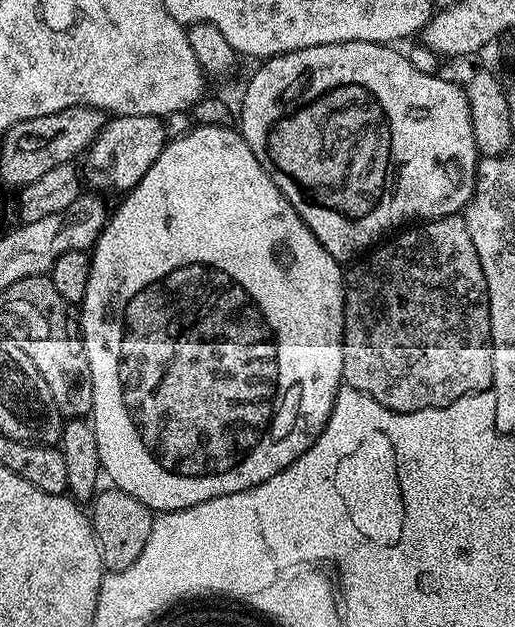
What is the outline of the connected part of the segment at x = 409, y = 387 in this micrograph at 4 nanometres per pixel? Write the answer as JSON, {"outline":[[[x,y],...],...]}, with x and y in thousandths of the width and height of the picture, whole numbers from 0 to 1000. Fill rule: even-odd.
{"outline":[[[899,344],[843,346],[825,351],[821,356],[802,357],[777,370],[767,373],[771,378],[763,384],[748,383],[736,394],[724,396],[713,405],[713,410],[717,408],[715,416],[707,416],[709,413],[693,415],[682,424],[685,429],[674,431],[668,445],[666,612],[674,619],[693,620],[711,630],[718,630],[718,636],[742,643],[744,652],[761,654],[767,659],[802,659],[821,652],[866,649],[915,627],[936,627],[953,622],[955,606],[959,604],[959,560],[955,558],[944,439],[936,432],[928,400],[920,400],[920,381],[913,381],[913,368],[905,362]]]}

